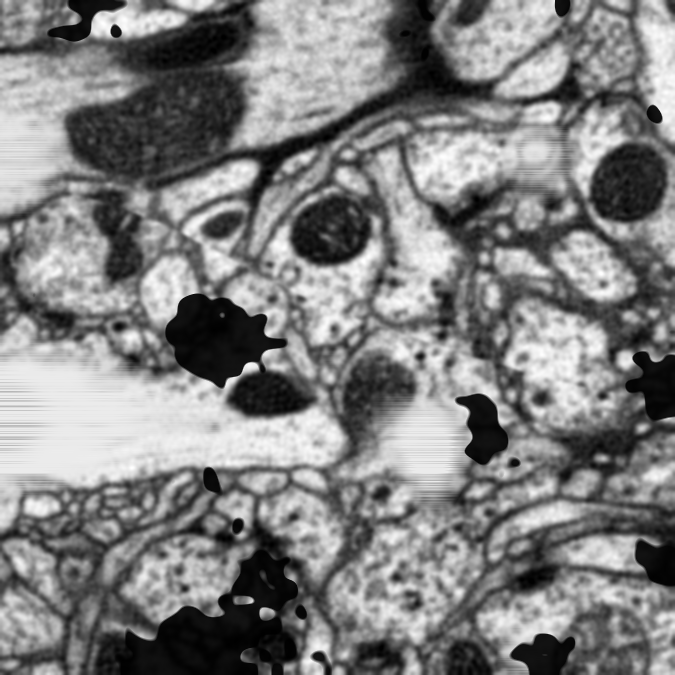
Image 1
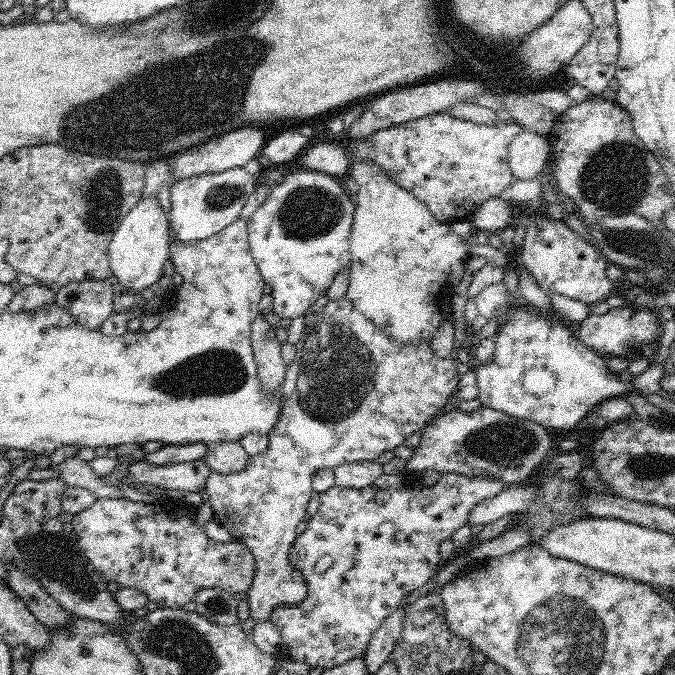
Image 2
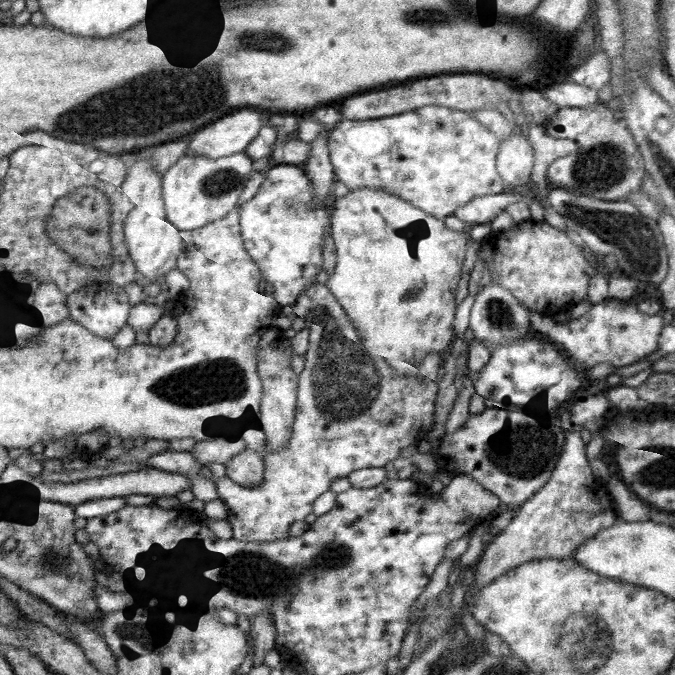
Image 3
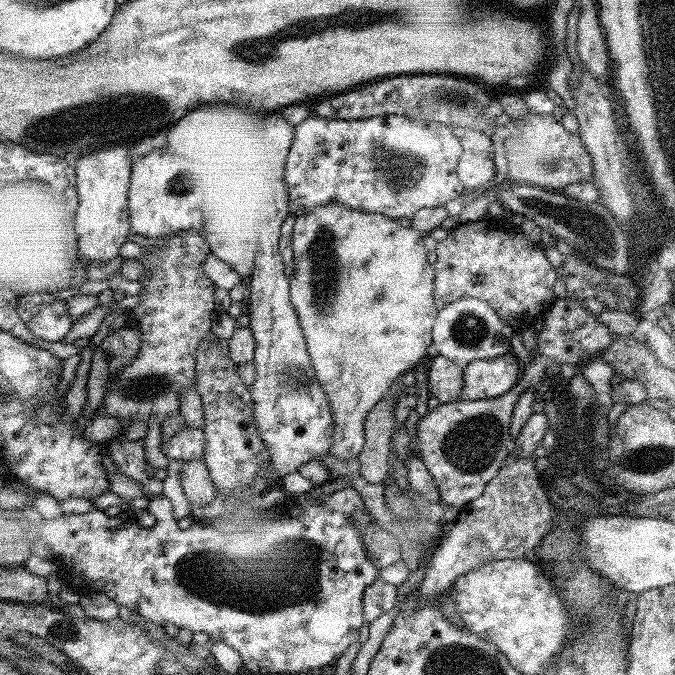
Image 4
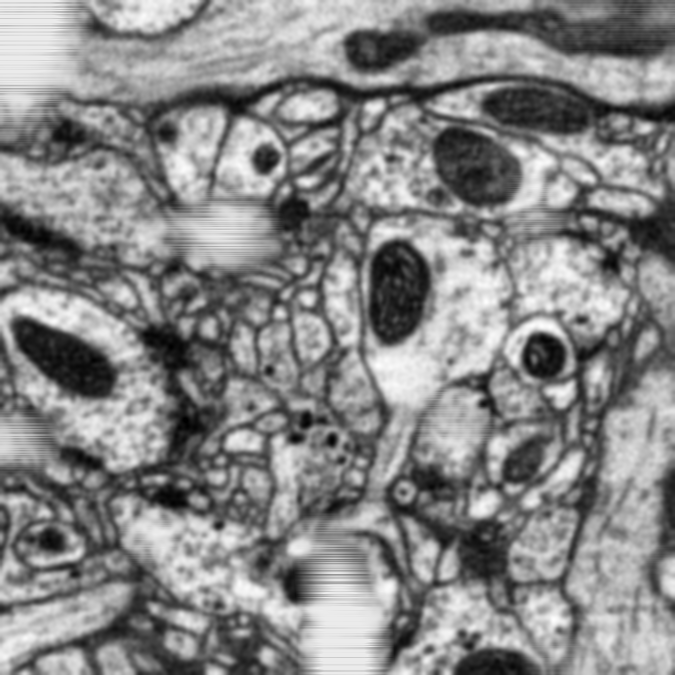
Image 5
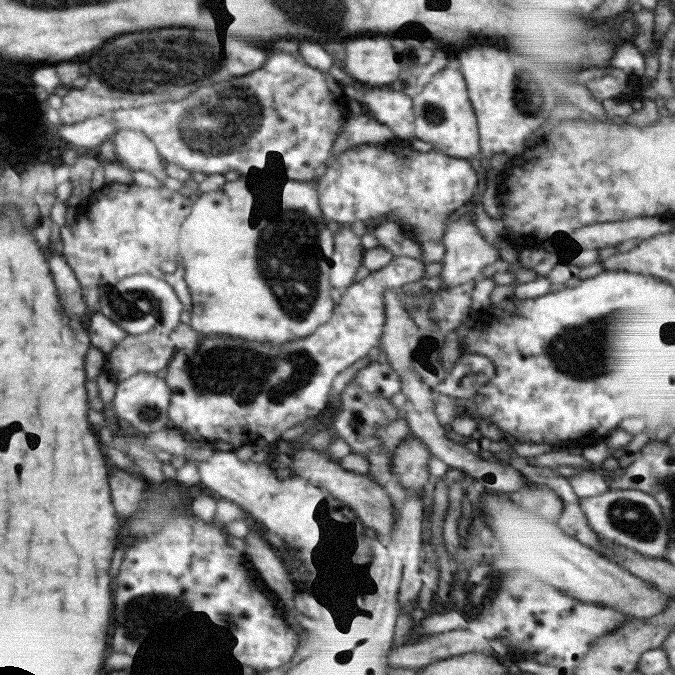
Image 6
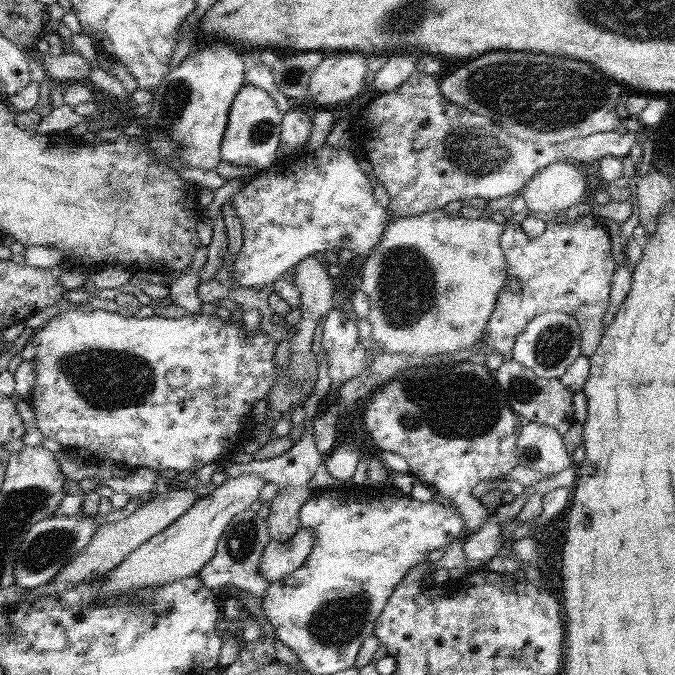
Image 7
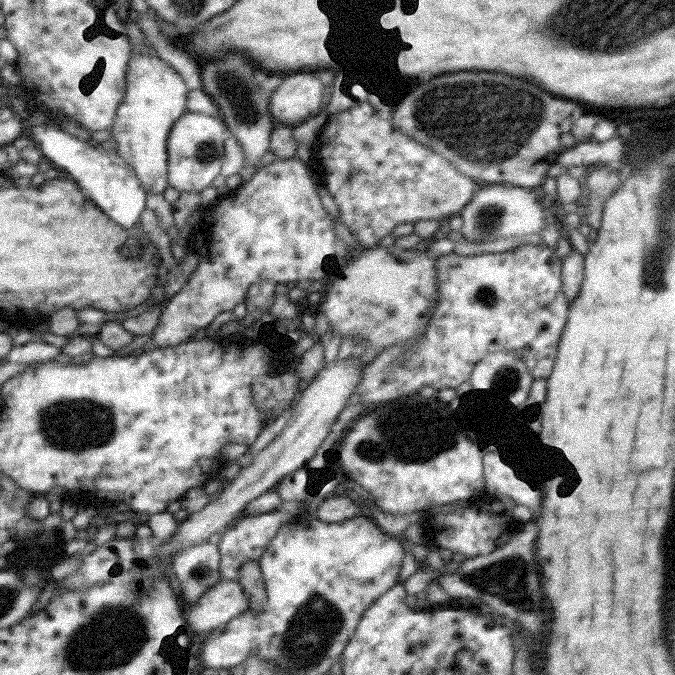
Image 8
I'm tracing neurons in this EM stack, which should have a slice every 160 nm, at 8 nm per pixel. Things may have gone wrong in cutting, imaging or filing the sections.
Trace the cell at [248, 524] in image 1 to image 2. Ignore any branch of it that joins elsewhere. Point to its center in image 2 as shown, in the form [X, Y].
[178, 478]

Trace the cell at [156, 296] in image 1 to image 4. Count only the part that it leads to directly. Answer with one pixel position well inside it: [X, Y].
[101, 223]

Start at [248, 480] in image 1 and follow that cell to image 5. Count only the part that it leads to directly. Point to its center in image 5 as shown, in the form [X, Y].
[256, 483]

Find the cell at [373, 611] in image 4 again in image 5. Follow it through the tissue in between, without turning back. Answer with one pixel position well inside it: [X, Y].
[435, 298]

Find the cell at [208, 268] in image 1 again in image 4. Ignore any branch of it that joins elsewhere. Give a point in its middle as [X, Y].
[166, 194]

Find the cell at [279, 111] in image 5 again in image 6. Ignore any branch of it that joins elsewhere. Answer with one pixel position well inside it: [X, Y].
[370, 61]

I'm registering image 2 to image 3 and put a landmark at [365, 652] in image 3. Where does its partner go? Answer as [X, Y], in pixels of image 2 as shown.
[355, 647]

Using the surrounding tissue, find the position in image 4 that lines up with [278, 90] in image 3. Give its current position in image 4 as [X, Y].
[236, 99]

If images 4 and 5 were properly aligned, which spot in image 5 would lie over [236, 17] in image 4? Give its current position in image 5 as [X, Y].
[336, 7]

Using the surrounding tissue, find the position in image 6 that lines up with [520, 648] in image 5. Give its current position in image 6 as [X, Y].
[139, 588]

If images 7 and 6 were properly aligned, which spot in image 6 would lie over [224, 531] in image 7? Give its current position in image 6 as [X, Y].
[467, 505]

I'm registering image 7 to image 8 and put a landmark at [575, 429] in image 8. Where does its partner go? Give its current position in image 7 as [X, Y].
[618, 409]

